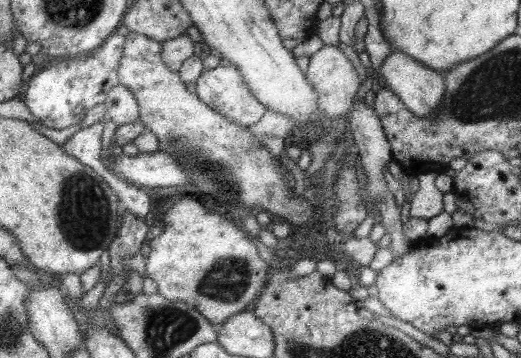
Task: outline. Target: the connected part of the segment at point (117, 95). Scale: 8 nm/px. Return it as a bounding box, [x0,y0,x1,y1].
[104,83,138,126]

